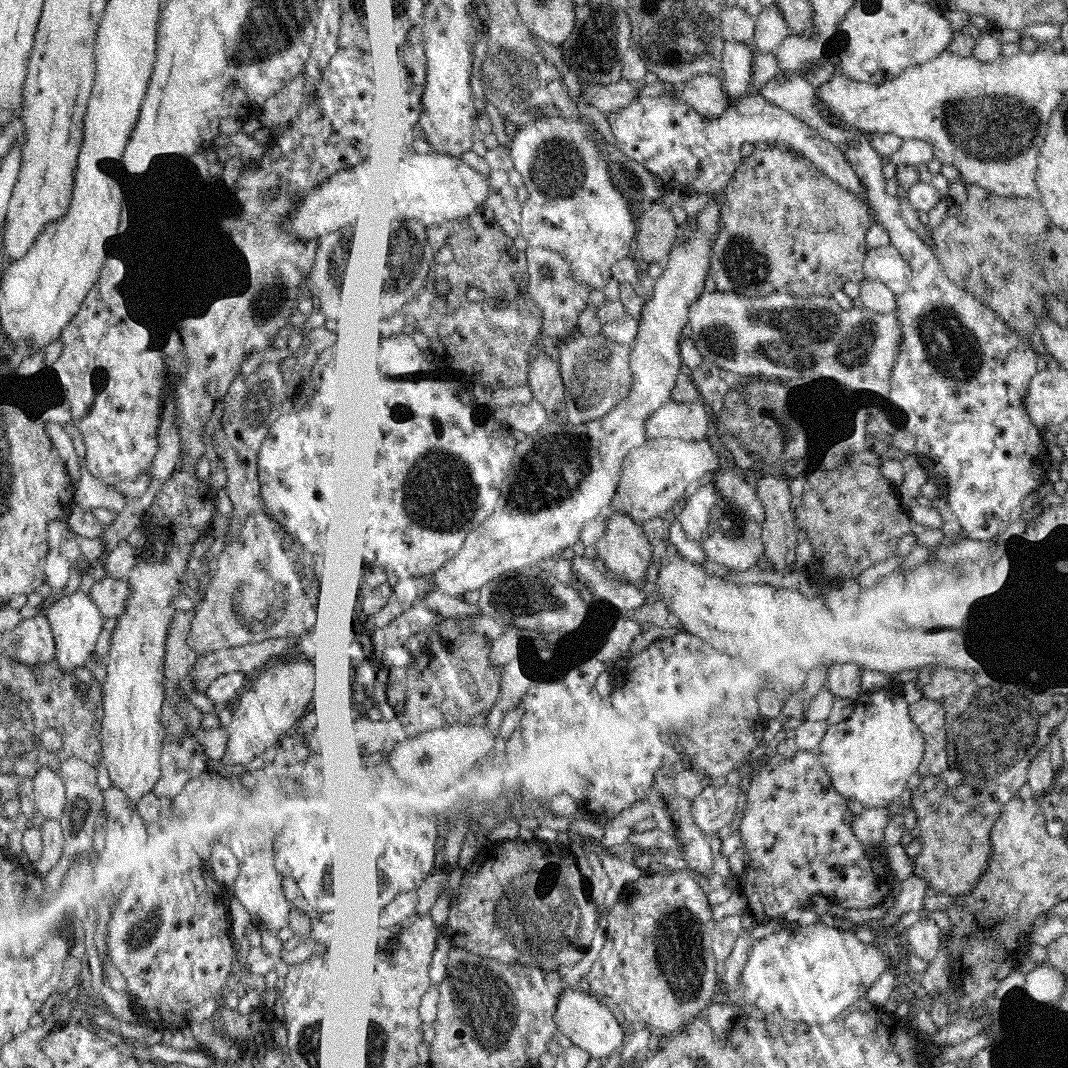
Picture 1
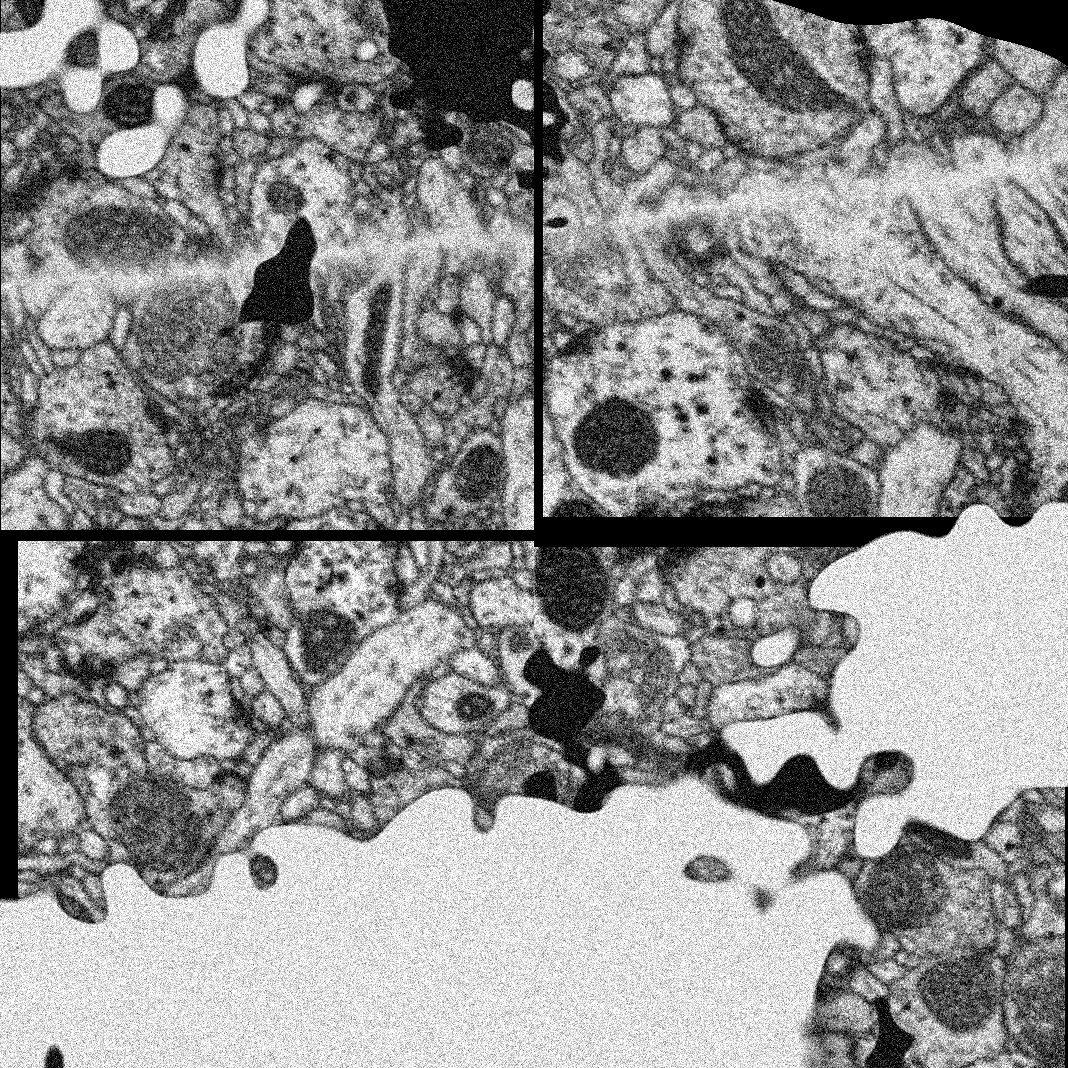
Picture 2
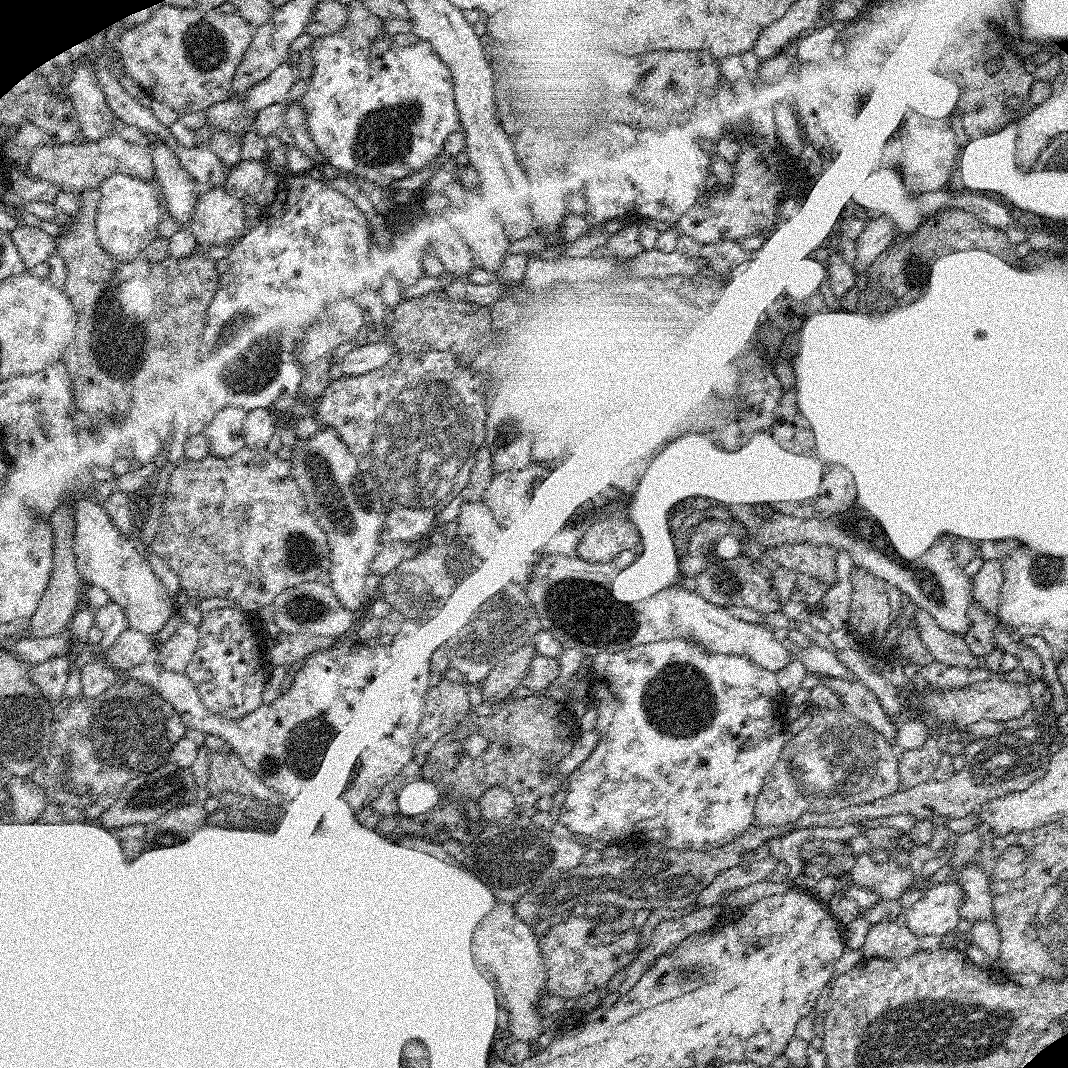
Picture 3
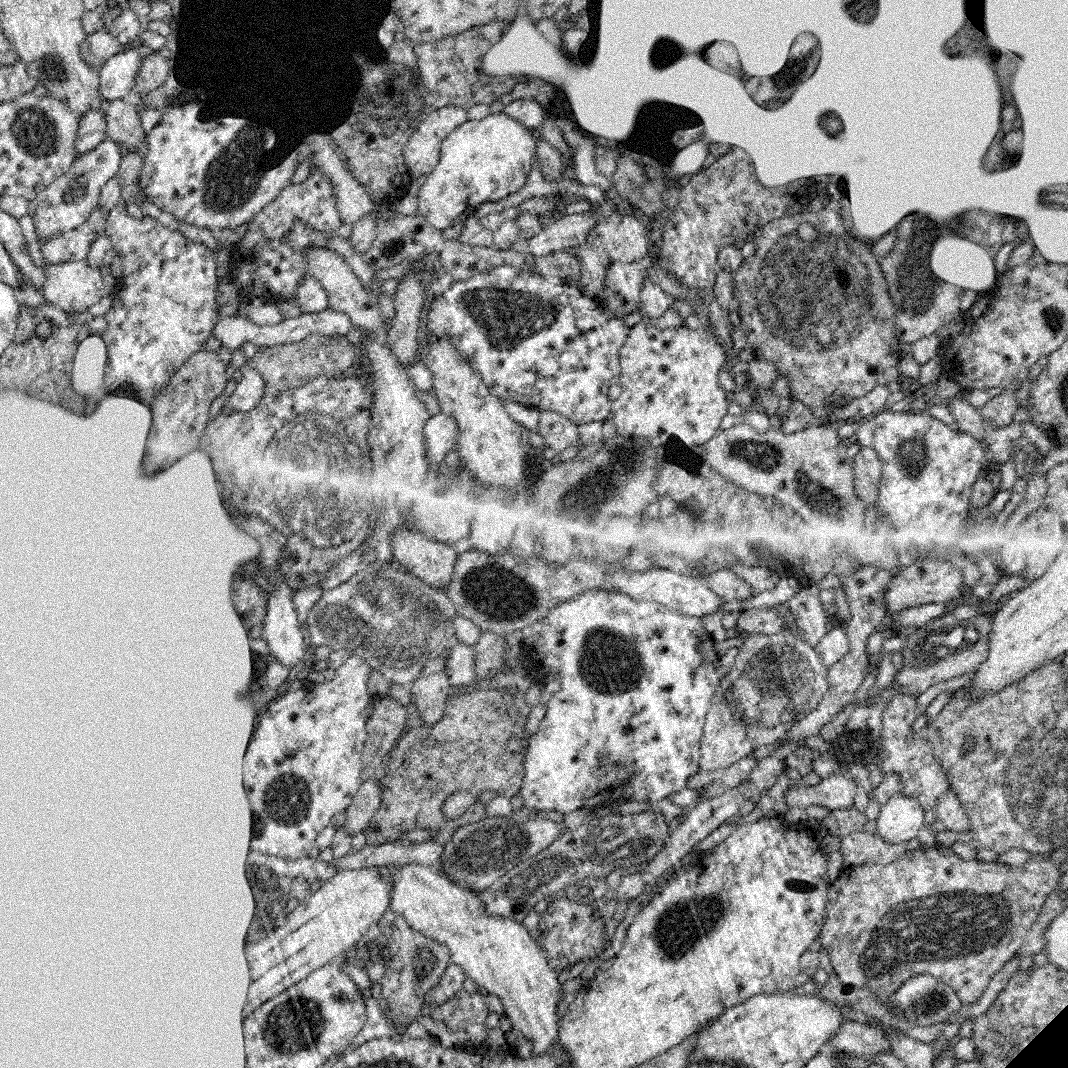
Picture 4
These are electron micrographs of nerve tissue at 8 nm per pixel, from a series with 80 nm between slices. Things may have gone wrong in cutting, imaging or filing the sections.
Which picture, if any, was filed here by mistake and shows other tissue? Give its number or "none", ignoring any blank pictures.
none

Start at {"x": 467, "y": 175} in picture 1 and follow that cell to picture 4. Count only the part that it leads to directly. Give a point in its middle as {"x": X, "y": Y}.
{"x": 499, "y": 955}

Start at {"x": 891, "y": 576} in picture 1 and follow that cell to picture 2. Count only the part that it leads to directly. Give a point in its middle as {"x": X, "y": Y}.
{"x": 327, "y": 775}

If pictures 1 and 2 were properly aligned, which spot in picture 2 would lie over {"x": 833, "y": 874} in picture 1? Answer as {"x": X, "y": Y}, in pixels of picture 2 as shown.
{"x": 102, "y": 628}

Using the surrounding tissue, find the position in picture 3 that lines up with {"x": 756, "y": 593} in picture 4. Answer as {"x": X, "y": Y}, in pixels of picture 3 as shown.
{"x": 842, "y": 669}

